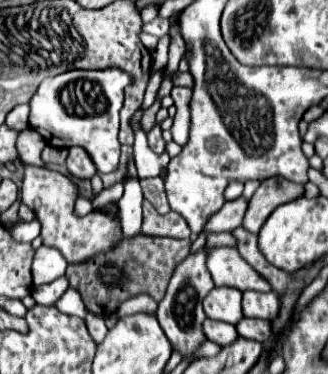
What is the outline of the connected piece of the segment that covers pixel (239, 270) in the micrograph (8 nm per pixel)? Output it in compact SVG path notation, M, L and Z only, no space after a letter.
M213 248L207 258L207 268L215 280L215 286L231 286L241 292L271 292L271 284L259 276L235 248Z

